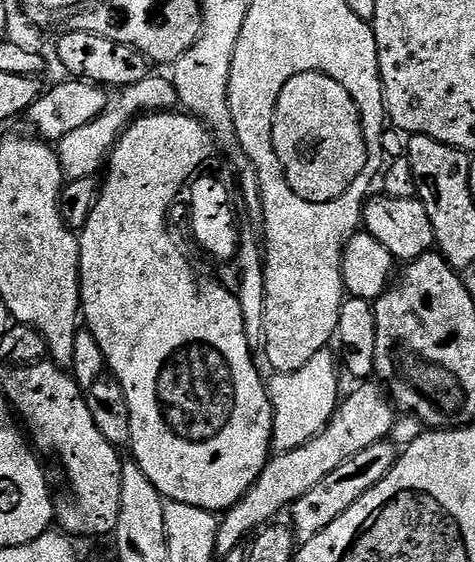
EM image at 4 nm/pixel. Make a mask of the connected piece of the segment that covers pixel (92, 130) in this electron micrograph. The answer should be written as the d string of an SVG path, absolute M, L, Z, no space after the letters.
M151 75L140 79L140 83L127 85L124 89L111 92L102 112L96 115L84 127L76 127L76 131L68 131L62 141L57 142L58 163L62 168L62 176L66 181L75 181L85 177L94 177L97 169L107 164L110 152L118 138L126 132L131 121L148 113L170 111L178 105L178 96L173 80L169 76Z

